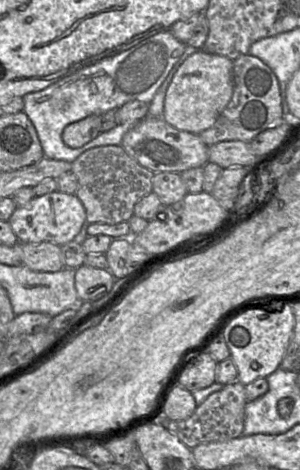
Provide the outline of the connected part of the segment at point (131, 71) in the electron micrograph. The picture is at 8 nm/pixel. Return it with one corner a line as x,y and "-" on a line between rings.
169,29
159,31
135,46
83,66
47,88
23,96
23,112
32,121
44,156
73,163
85,151
106,145
121,145
124,135
135,124
118,124
101,132
80,148
68,147
62,139
64,128
90,115
102,115
127,102
139,100
150,104
174,64
180,59
186,44
176,39

